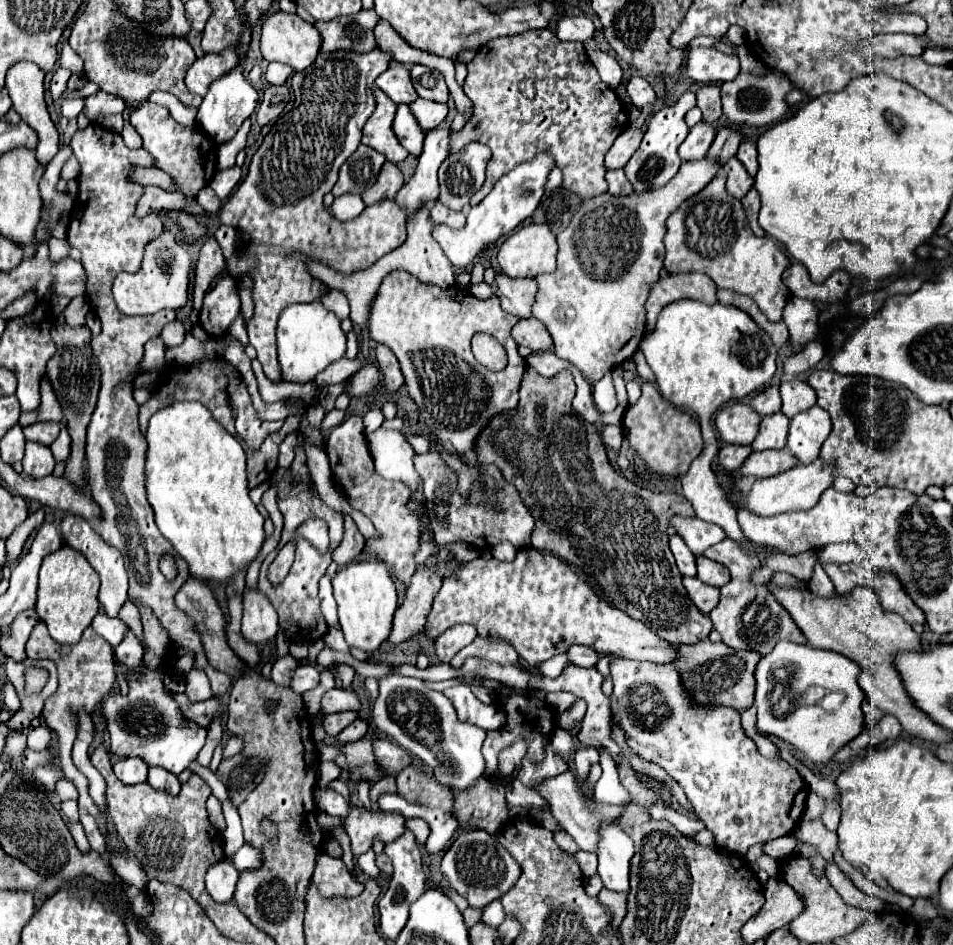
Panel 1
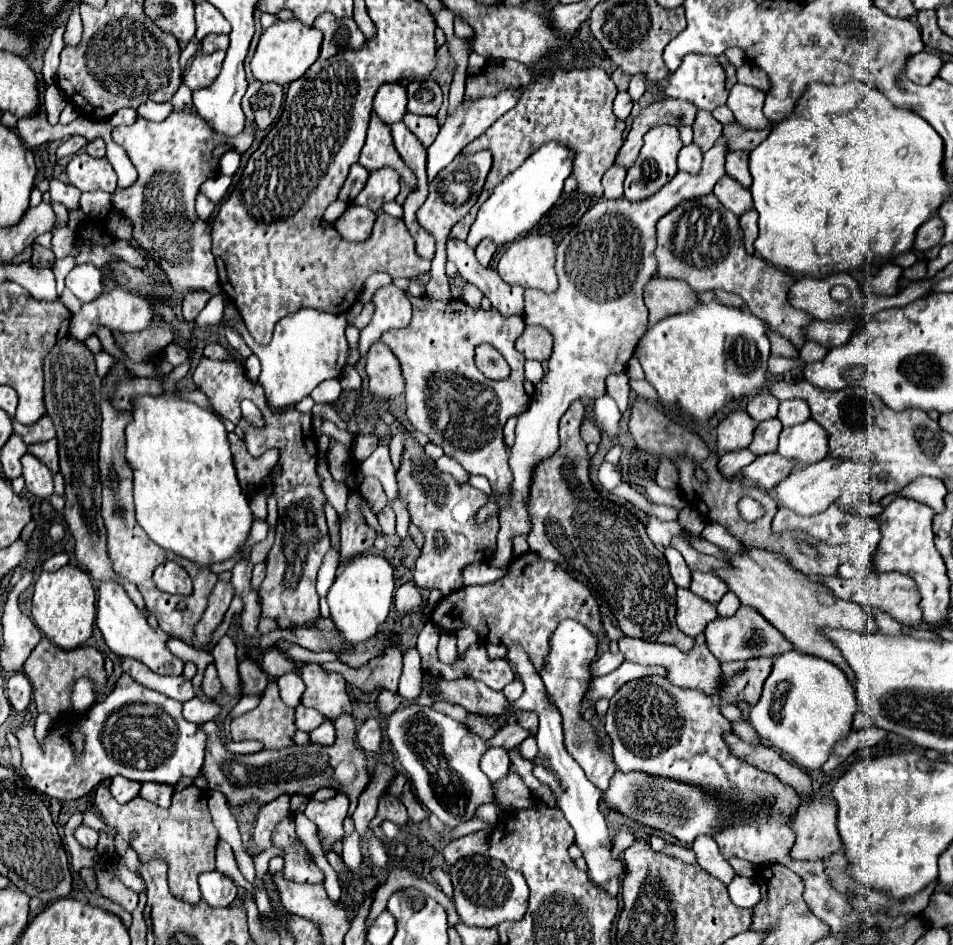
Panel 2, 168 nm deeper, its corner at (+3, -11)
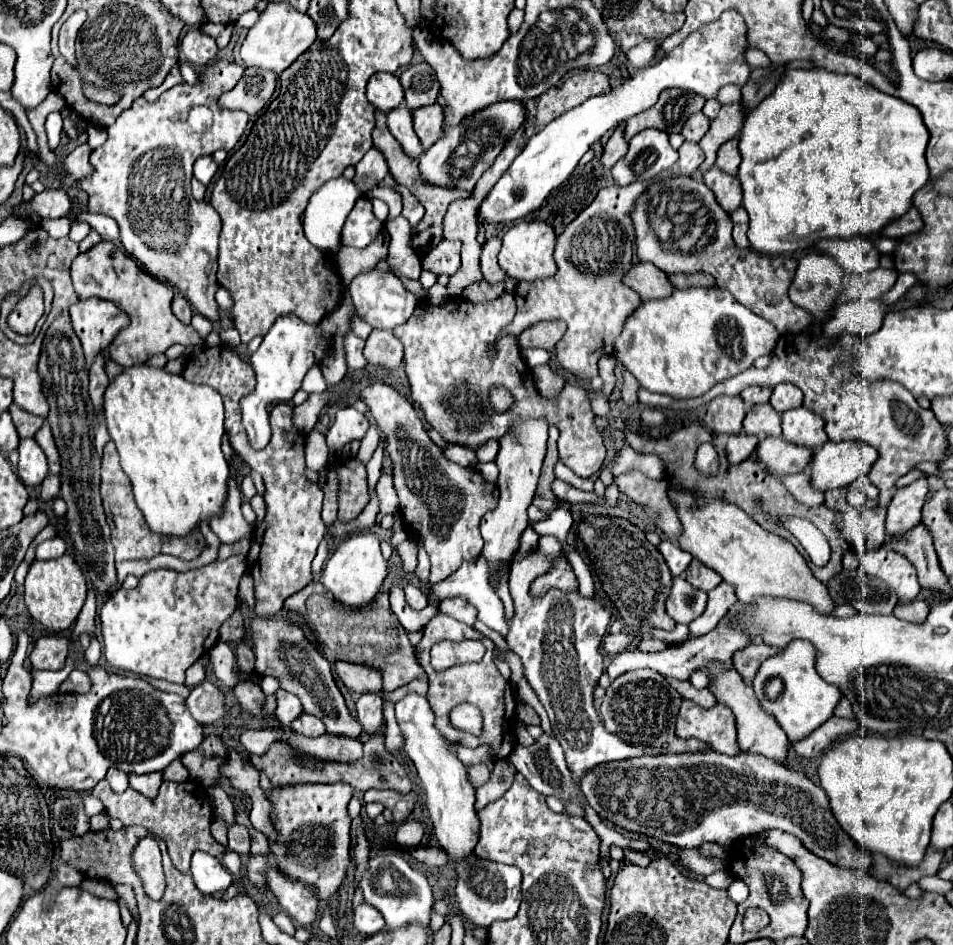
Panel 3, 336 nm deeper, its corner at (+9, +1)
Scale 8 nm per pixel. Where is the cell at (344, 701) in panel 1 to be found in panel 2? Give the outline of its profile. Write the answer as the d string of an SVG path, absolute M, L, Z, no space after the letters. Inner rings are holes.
M302 704L296 706L296 718L294 724L298 730L302 732L312 732L314 728L318 728L318 724L322 724L326 718L322 714L318 714L314 708L306 708Z

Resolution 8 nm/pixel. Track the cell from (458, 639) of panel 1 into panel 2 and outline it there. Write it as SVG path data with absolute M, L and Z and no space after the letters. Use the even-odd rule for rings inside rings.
M462 626L462 628L458 628L456 636L458 636L458 652L464 652L470 644L478 642L478 634L476 634L474 630L470 630L470 626Z

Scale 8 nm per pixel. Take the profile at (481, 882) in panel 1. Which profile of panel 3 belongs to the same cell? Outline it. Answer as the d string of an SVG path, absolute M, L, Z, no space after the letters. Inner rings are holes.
M470 852L466 858L462 858L454 864L454 870L458 874L456 888L454 888L456 902L468 922L472 922L474 926L488 928L496 920L510 920L512 916L516 916L520 902L522 902L520 868L492 862L486 858L478 858L474 852Z

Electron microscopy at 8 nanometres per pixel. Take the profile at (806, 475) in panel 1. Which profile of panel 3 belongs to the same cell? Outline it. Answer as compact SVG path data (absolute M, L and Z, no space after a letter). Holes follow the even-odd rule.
M860 440L856 442L826 442L812 454L808 464L812 488L826 492L840 486L850 486L858 476L870 472L876 460L876 450Z

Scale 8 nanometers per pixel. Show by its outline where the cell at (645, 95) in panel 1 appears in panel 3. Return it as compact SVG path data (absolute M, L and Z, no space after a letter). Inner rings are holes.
M644 42L644 44L638 44L636 48L628 50L626 58L634 68L644 68L652 62L654 54L656 54L656 42Z

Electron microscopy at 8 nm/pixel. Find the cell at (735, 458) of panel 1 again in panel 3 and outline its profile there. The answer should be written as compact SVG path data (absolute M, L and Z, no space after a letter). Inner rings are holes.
M744 432L732 434L728 438L728 444L726 444L728 462L730 464L740 464L742 460L746 460L756 450L756 444L758 444L758 438L756 436L748 436Z

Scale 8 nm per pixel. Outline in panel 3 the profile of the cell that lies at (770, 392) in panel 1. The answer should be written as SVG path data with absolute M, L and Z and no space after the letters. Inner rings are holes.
M750 386L750 388L746 388L740 396L744 398L744 402L746 402L748 406L754 406L754 404L766 404L766 402L770 400L770 396L772 396L772 388Z

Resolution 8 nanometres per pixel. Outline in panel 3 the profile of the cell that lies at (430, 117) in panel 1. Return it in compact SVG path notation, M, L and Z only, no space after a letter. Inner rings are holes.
M432 104L432 106L424 106L424 108L416 108L412 112L412 116L414 116L414 130L416 130L424 150L428 150L440 138L440 128L444 122L442 106Z

